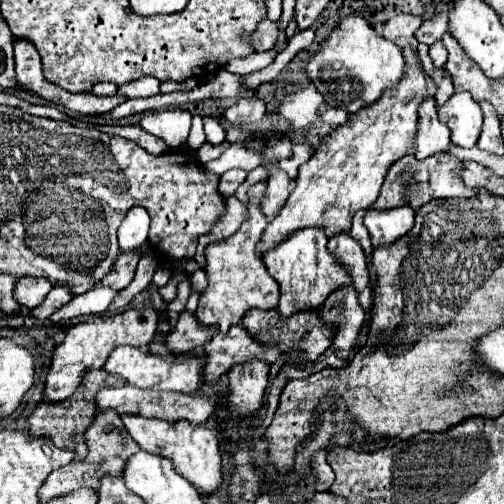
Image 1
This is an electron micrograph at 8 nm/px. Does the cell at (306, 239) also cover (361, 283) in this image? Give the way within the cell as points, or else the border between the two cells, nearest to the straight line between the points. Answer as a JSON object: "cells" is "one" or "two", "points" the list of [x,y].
{"cells":"two","points":[[328,239],[327,248],[329,252],[334,255],[339,264],[349,273],[352,285]]}

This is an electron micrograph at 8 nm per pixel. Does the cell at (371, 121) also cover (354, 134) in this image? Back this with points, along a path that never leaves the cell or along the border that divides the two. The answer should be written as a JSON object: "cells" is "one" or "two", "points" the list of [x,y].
{"cells":"one","points":[[357,130]]}

